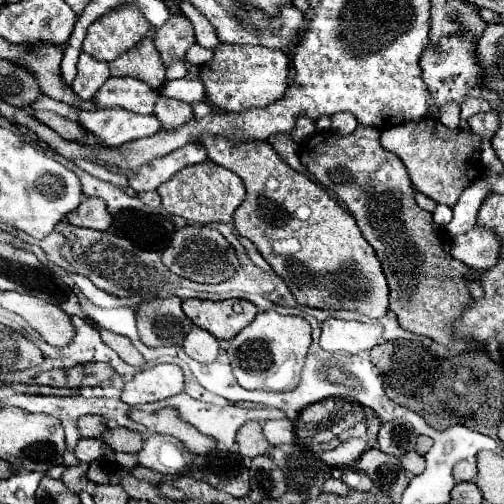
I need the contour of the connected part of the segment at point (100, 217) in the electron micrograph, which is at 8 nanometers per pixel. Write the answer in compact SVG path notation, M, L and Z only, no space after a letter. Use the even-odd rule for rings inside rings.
M84 198L82 204L68 214L68 222L82 228L94 228L94 230L108 230L112 226L112 216L108 214L104 200L100 198Z

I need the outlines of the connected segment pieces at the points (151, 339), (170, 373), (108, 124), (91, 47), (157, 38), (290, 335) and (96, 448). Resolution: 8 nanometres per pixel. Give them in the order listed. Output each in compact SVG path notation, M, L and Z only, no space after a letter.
M178 296L140 302L136 308L136 322L140 340L146 346L182 344L192 328L192 322L182 312L182 300Z
M156 364L128 380L122 388L120 400L130 406L138 406L144 402L170 398L182 390L184 390L182 368L176 364Z
M120 108L96 112L78 110L78 122L110 148L118 148L126 142L134 142L162 130L162 124L154 114L142 116Z
M120 6L120 10L112 10L112 14L104 14L88 26L82 52L96 60L110 62L134 48L144 36L148 36L148 32L150 24L136 6Z
M174 14L168 22L154 32L154 46L164 60L164 66L184 60L186 50L194 44L194 30L184 14Z
M274 310L258 312L252 324L240 330L228 346L228 358L238 384L246 390L288 392L300 382L300 370L308 352L310 324L300 316L282 316Z
M82 438L82 440L78 442L74 454L76 454L78 460L90 464L90 462L94 462L96 458L100 458L100 456L106 452L106 448L108 448L106 442L100 440L100 438Z

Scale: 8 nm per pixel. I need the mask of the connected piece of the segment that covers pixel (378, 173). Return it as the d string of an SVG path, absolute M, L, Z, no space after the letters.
M358 126L352 134L348 136L336 136L334 132L316 132L310 138L306 138L300 148L298 148L298 158L300 162L308 168L308 172L338 200L342 200L348 210L352 212L354 220L358 222L358 228L362 230L364 238L368 244L376 250L378 260L382 262L382 270L386 274L388 286L390 286L390 310L398 316L398 322L402 328L428 336L436 340L438 344L452 348L454 350L464 350L464 348L474 348L474 344L464 344L464 342L452 342L450 326L456 318L460 318L464 306L472 302L468 294L468 272L470 268L460 266L454 258L448 258L448 250L442 248L442 230L438 224L434 226L432 214L422 210L416 200L414 200L414 186L410 182L410 176L406 172L406 166L402 160L384 150L378 142L380 130L364 128Z

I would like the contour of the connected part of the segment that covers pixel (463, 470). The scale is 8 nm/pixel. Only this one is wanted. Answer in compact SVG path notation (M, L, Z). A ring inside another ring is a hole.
M458 462L458 464L454 466L454 478L456 478L456 482L476 480L476 476L478 476L476 462Z

